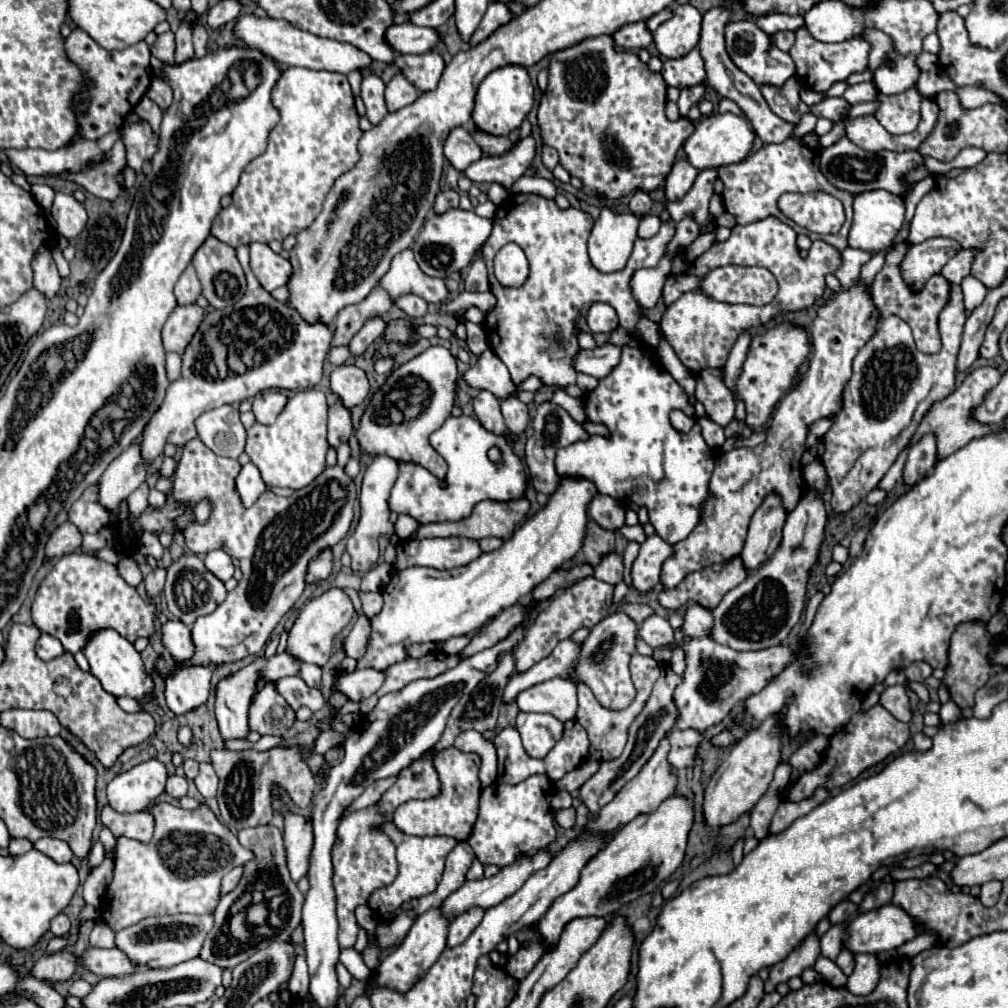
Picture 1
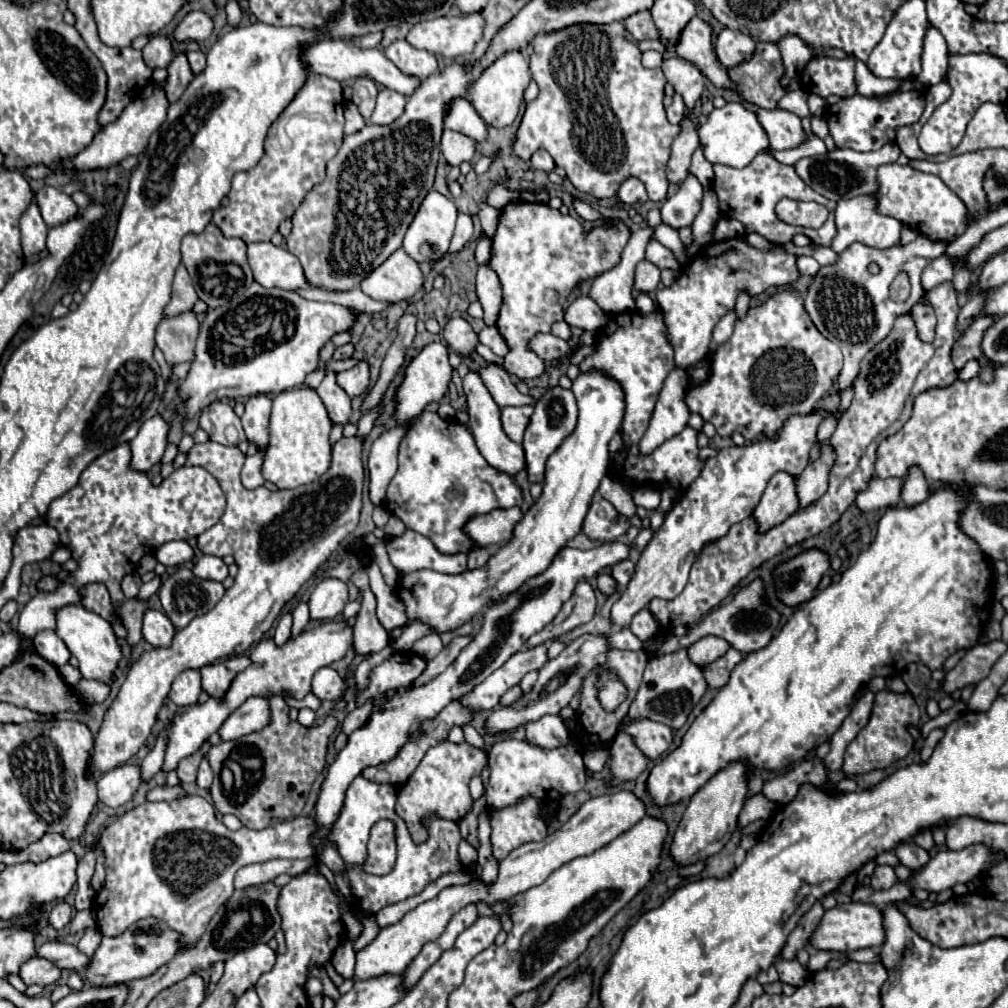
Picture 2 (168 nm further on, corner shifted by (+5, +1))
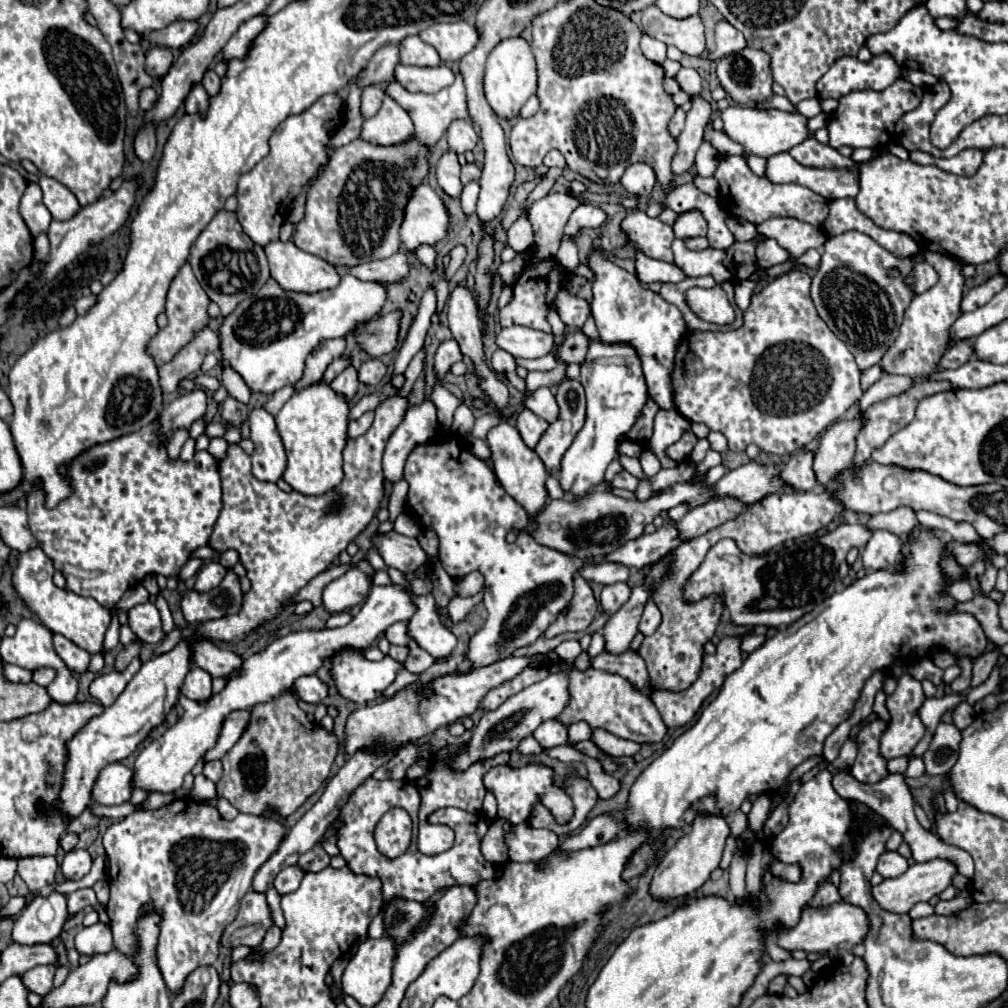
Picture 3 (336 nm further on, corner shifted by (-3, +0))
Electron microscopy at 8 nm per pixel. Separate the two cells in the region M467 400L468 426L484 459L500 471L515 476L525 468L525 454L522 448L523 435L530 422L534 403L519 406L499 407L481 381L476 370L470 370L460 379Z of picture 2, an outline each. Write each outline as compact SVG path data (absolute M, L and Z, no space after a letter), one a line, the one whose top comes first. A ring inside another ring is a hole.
M470 370L466 377L460 379L460 381L463 384L463 393L467 400L468 426L480 453L492 467L504 471L510 476L517 475L521 469L525 468L524 448L522 448L521 444L512 441L504 432L501 424L501 407L496 404L476 370Z
M534 403L519 406L506 406L500 409L501 424L506 435L515 443L522 444L523 435L530 422Z

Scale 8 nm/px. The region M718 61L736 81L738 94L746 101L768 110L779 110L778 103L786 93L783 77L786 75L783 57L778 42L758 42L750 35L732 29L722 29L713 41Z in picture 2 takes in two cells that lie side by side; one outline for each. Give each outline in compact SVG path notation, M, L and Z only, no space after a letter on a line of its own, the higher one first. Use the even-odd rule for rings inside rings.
M722 29L713 41L718 61L727 69L750 61L759 52L759 42L750 35L732 29Z
M759 42L759 52L750 61L736 68L727 69L730 77L736 81L738 94L746 101L751 101L759 107L768 110L779 110L778 103L786 93L788 86L784 86L783 77L786 75L783 57L778 42Z

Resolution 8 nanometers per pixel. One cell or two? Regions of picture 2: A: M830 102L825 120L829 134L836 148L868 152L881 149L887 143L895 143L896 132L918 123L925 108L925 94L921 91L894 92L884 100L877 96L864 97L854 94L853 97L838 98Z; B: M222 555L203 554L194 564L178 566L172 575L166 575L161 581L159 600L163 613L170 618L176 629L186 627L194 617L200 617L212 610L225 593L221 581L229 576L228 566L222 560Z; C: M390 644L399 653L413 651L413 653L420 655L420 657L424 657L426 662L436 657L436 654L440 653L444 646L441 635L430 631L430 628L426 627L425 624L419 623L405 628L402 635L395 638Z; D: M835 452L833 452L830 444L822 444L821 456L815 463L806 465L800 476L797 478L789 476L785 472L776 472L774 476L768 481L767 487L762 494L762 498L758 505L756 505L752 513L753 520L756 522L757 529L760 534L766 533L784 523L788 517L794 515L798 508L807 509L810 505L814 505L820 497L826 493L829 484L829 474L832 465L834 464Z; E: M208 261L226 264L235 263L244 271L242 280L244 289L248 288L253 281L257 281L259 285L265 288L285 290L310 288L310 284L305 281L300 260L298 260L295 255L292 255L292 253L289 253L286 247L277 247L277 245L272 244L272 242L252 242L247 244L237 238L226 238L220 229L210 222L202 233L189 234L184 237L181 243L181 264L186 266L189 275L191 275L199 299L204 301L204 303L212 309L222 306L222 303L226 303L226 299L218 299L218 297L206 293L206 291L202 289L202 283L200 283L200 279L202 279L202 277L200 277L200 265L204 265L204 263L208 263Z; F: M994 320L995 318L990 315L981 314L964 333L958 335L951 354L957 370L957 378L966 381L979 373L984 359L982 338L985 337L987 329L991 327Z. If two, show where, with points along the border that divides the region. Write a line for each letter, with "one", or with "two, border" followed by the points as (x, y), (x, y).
A: one
B: two, border (191, 567), (190, 569), (197, 576), (220, 582)
C: two, border (430, 633), (421, 636), (411, 646), (411, 650)
D: two, border (795, 478), (796, 503), (799, 507)
E: two, border (247, 244), (246, 260), (252, 277), (255, 280)
F: two, border (981, 361), (971, 359), (962, 368), (957, 370)

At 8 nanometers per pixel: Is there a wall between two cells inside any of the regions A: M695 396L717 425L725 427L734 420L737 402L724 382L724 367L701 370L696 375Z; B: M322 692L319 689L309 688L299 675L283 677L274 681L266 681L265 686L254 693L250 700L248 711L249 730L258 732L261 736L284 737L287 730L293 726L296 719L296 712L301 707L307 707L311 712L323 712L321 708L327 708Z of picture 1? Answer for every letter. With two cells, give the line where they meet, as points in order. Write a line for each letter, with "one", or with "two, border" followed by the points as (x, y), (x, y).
A: one
B: two, border (275, 682), (275, 688), (278, 693), (295, 713)

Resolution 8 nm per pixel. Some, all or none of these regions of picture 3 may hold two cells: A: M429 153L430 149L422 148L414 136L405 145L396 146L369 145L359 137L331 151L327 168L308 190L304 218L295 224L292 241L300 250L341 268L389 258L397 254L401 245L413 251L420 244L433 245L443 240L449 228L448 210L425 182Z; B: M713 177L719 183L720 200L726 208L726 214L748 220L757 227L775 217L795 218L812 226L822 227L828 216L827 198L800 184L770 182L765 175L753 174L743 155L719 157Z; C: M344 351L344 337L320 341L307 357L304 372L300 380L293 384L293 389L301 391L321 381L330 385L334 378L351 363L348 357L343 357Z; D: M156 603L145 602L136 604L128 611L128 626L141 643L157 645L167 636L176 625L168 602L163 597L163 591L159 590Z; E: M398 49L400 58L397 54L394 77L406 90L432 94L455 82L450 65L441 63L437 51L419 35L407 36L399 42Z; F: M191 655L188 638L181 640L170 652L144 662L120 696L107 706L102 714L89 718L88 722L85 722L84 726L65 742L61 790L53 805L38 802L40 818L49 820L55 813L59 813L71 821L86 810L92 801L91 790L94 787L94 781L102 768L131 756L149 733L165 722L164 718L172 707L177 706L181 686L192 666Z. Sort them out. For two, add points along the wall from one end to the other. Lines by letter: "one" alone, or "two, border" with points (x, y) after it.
A: two, border (424, 182), (421, 181), (411, 189), (404, 204), (398, 231), (401, 244)
B: one
C: two, border (342, 357), (336, 357), (325, 368), (321, 377), (322, 380)
D: two, border (154, 604), (160, 616), (162, 632), (165, 635)
E: two, border (397, 62), (420, 66), (432, 66), (440, 63)
F: one

